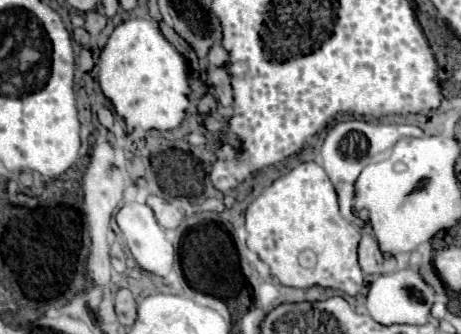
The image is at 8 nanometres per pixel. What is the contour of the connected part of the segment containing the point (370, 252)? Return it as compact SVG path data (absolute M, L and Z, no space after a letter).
M363 234L359 242L359 264L363 274L391 274L397 268L395 258L383 258L371 234Z

